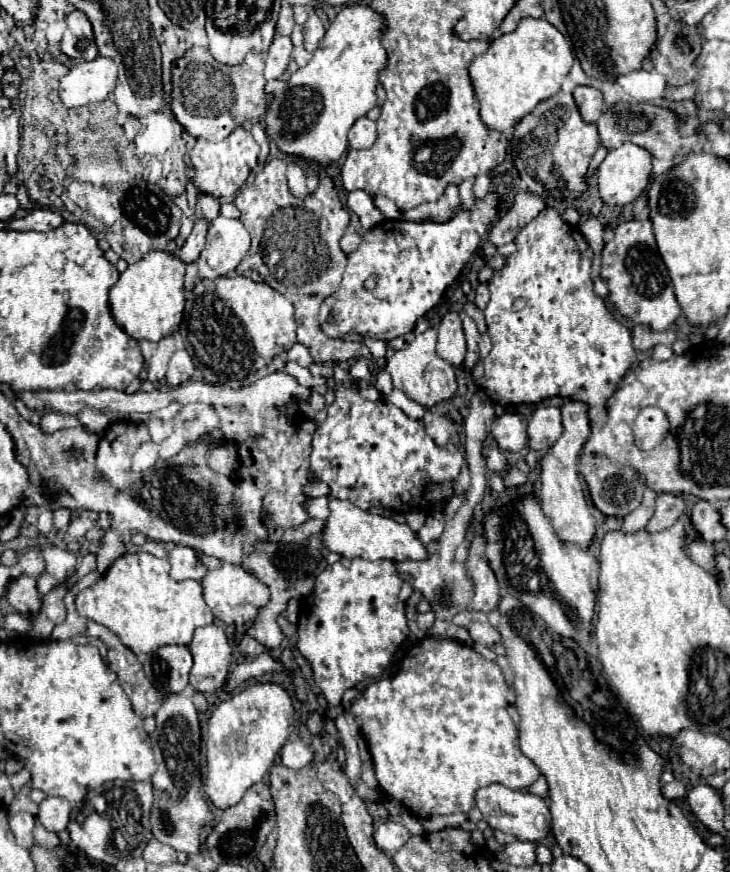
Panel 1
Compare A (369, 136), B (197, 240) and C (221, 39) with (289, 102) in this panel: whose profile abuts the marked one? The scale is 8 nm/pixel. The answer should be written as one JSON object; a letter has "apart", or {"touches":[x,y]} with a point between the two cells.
{"A":{"touches":[350,128]},"B":"apart","C":"apart"}

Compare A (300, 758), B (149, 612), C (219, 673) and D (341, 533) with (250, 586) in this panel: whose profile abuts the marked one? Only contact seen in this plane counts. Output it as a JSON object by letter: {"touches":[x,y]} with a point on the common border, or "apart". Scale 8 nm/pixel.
{"A":"apart","B":{"touches":[205,603]},"C":{"touches":[221,624]},"D":"apart"}

